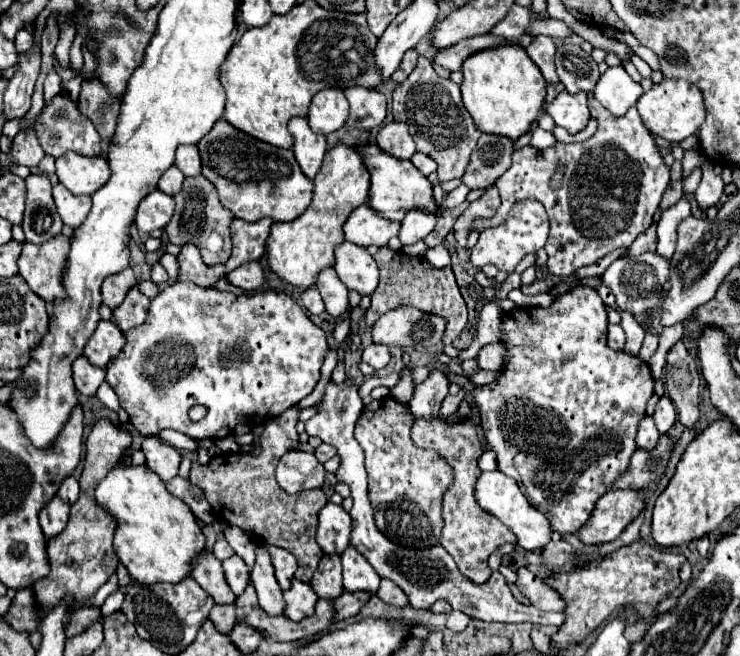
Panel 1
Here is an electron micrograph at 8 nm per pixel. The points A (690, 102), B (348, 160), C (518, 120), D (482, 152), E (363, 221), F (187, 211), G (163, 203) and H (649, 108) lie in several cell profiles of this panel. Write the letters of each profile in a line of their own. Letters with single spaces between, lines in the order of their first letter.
A H
B
C
D
E
F
G

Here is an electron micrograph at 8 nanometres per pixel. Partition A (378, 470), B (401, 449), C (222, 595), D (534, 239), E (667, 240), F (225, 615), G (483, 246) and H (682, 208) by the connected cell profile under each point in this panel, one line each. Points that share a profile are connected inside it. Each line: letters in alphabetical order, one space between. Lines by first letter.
A B
C
D G
E H
F

